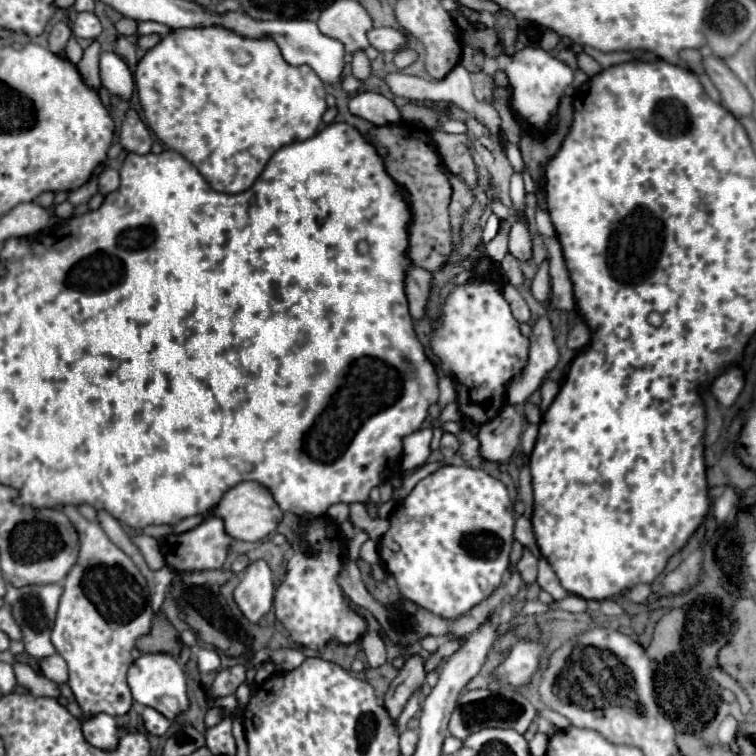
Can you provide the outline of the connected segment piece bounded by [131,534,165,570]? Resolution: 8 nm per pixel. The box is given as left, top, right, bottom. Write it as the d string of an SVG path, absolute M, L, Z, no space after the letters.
M139 534L139 536L133 536L131 540L133 540L133 544L139 548L139 552L143 554L143 558L145 558L145 562L149 564L151 570L159 570L159 568L165 566L165 558L163 558L163 554L161 554L161 548L159 548L159 540L157 540L157 538Z

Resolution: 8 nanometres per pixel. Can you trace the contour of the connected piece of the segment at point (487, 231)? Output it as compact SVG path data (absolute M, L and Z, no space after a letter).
M492 213L489 216L482 231L483 243L488 243L497 235L497 232L499 230L499 224L500 224L500 219L494 213Z

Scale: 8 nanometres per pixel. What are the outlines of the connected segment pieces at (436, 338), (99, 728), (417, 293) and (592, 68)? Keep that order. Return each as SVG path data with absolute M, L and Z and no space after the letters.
M471 280L465 286L457 286L443 304L443 320L439 320L435 328L431 350L457 384L461 414L477 424L485 424L489 418L495 418L503 406L509 378L521 372L529 340L519 332L519 322L501 296L501 286L491 280Z
M76 701L69 702L67 709L81 722L83 736L89 744L93 744L101 750L113 750L113 746L117 746L119 728L117 728L117 720L113 716L109 716L109 714L87 716L87 714L83 714L83 710L79 708Z
M413 266L407 272L407 298L409 298L409 310L413 314L415 320L421 320L425 316L425 308L427 308L427 300L429 300L429 292L433 286L433 274Z
M585 52L579 54L579 68L581 68L589 78L593 78L593 76L597 76L597 74L601 72L601 66L599 66L589 54L585 54Z

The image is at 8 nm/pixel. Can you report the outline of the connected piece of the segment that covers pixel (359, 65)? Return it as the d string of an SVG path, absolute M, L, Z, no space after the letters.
M361 50L361 52L357 52L357 54L353 56L351 72L353 72L353 76L355 76L355 78L359 78L359 80L367 80L367 78L371 76L371 62L369 62L369 58L365 56L365 52L363 52L363 50Z

